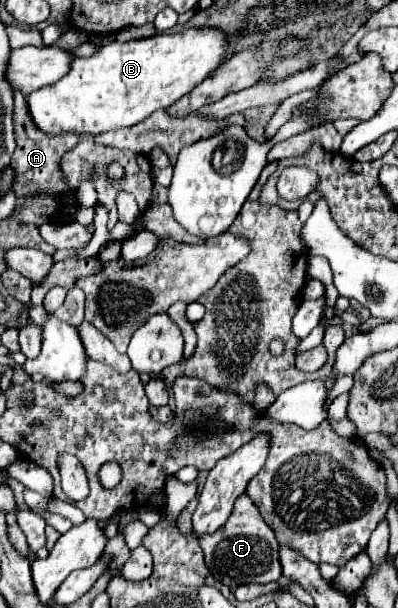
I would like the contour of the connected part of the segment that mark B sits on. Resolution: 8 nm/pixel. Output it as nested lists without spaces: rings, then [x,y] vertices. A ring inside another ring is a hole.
[[[190,28],[190,30],[184,30],[184,32],[178,32],[178,34],[156,34],[152,38],[142,38],[142,40],[132,40],[132,42],[110,42],[110,44],[104,44],[100,46],[90,58],[76,58],[72,64],[70,64],[70,70],[64,78],[60,78],[58,82],[50,84],[50,86],[44,86],[32,94],[28,94],[28,112],[30,112],[30,118],[32,122],[36,124],[36,128],[40,128],[44,134],[48,136],[56,136],[56,134],[64,134],[64,132],[74,132],[78,136],[82,134],[102,134],[102,132],[108,132],[108,130],[114,130],[114,128],[128,128],[132,124],[138,124],[142,122],[146,116],[150,116],[152,112],[160,110],[160,108],[168,108],[170,104],[174,104],[178,98],[182,98],[186,92],[190,92],[190,88],[194,88],[194,84],[198,84],[198,80],[210,76],[210,72],[214,72],[214,68],[218,68],[218,64],[222,64],[224,56],[226,56],[226,48],[224,44],[228,44],[228,36],[222,36],[222,32],[214,32],[212,28]]]

